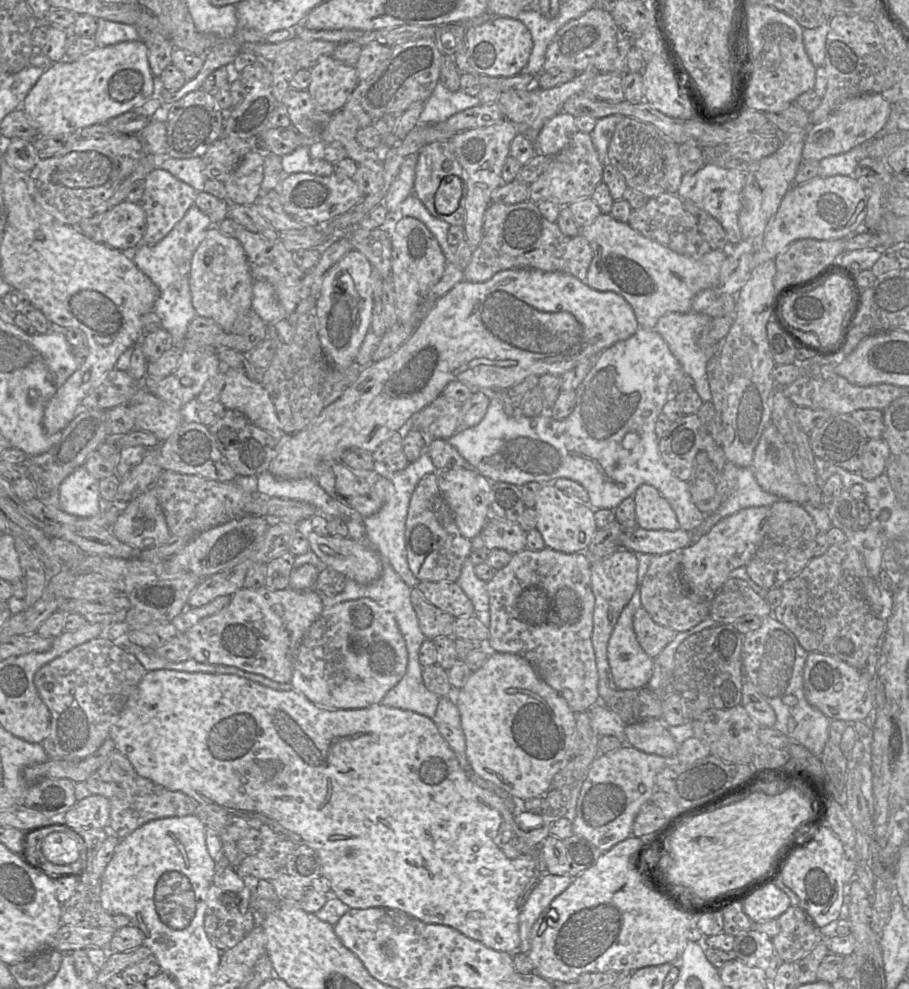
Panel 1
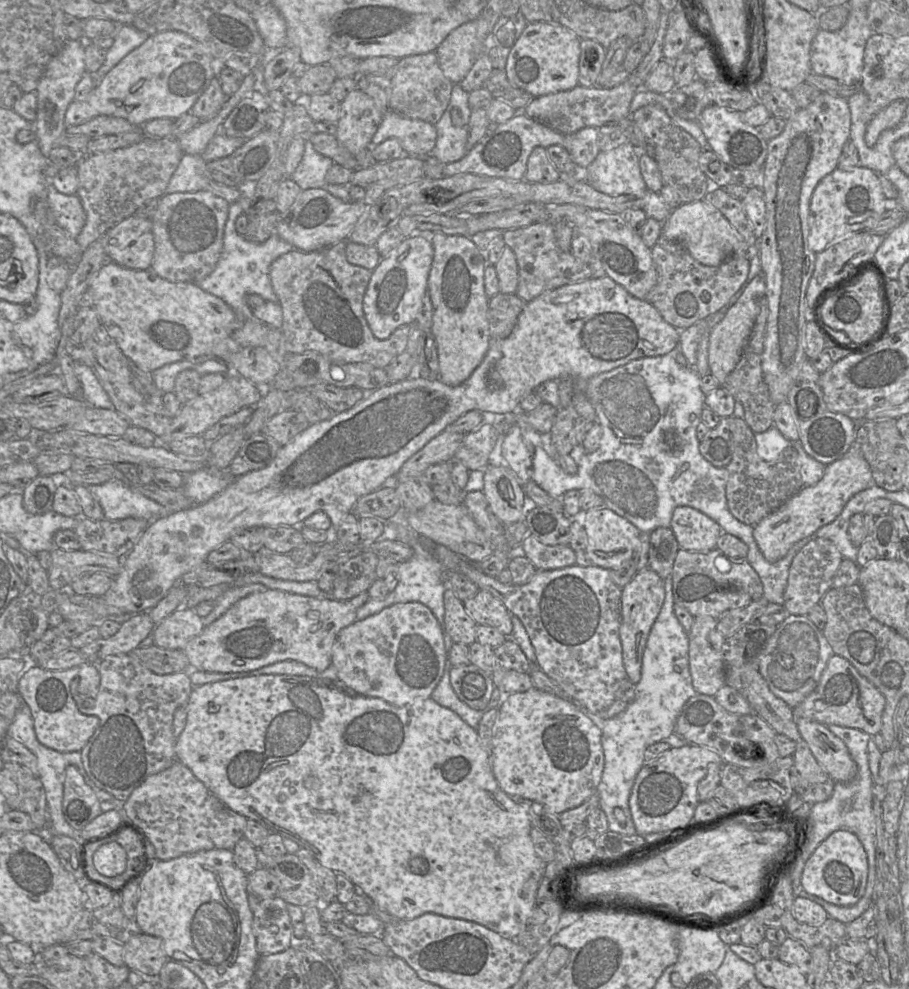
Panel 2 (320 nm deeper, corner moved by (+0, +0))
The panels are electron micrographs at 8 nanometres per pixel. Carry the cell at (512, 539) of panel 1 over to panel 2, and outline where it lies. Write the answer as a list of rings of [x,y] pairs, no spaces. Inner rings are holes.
[[[527,535],[520,545],[511,547],[507,555],[509,559],[524,555],[538,570],[556,570],[576,565],[576,554],[571,547],[545,545],[531,535]]]

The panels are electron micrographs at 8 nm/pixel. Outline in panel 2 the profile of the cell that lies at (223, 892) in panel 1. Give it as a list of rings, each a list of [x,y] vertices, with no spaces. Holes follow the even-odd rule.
[[[280,897],[261,899],[252,910],[252,931],[260,955],[274,954],[293,945],[293,923]]]

